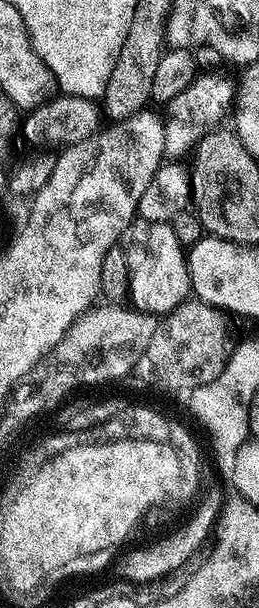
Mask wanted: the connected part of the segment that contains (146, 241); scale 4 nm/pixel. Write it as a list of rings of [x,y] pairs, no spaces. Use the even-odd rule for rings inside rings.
[[[135,218],[123,232],[120,246],[128,258],[128,300],[137,311],[169,314],[187,303],[191,290],[186,252],[176,238],[173,223]]]

